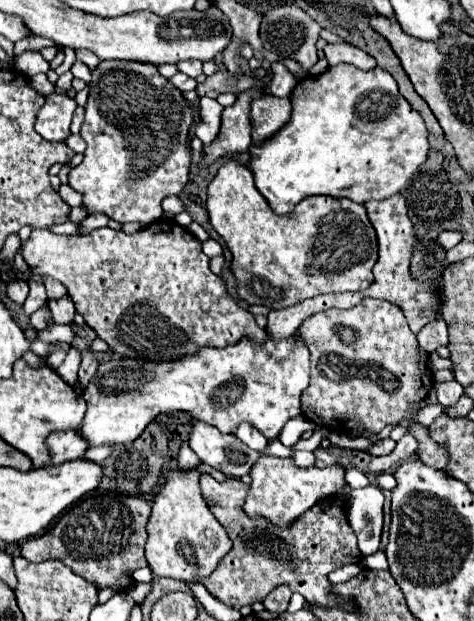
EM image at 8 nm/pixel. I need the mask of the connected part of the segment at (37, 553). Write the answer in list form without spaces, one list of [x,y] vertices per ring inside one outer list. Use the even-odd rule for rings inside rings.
[[[95,494],[85,498],[81,504],[73,506],[67,514],[61,516],[61,520],[43,536],[31,538],[21,546],[21,556],[31,560],[31,562],[43,562],[43,560],[61,560],[63,564],[67,564],[75,574],[79,574],[81,578],[89,580],[91,584],[95,584],[99,590],[103,588],[115,588],[119,590],[127,590],[133,582],[131,574],[137,568],[147,566],[145,560],[145,540],[147,540],[147,520],[151,516],[151,506],[147,504],[145,498],[141,496],[119,496],[119,494]]]

